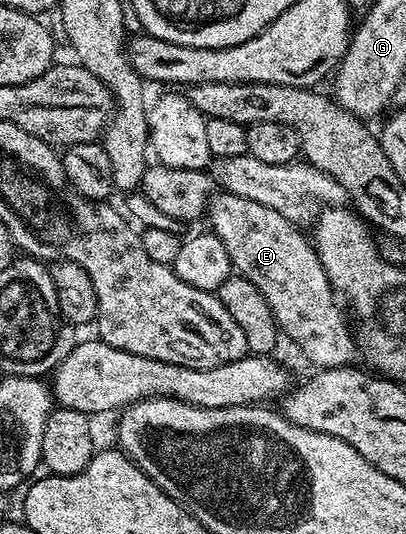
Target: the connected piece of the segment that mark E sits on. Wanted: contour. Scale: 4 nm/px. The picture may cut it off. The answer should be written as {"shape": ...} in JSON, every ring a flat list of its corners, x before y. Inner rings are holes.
{"shape":[[216,193,209,199,206,223,212,226,209,227,211,234,217,235,222,245,226,245,226,253,230,253,235,274,250,281,258,293,266,297,266,305,270,305,274,313,281,336,285,340,289,339,313,363,313,368,350,367,357,362,358,344,349,316,326,277,326,269,322,269,316,248,312,246,309,236,300,232,303,230,297,224,266,205,258,205,258,201,227,193]]}

